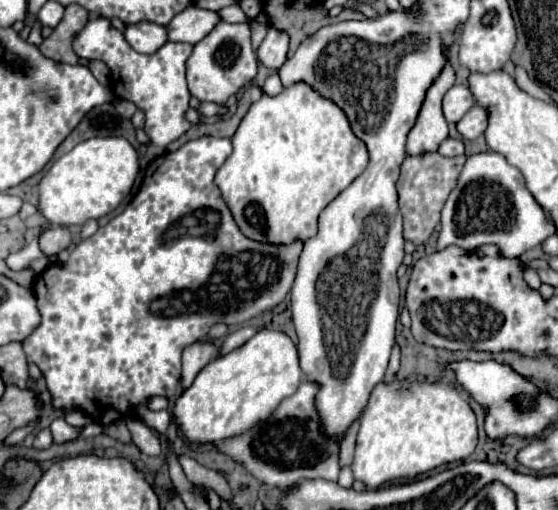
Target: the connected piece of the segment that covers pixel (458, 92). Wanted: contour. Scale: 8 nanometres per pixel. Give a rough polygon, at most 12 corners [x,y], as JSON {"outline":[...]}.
{"outline":[[453,85],[443,97],[443,115],[457,123],[475,99],[467,85]]}

